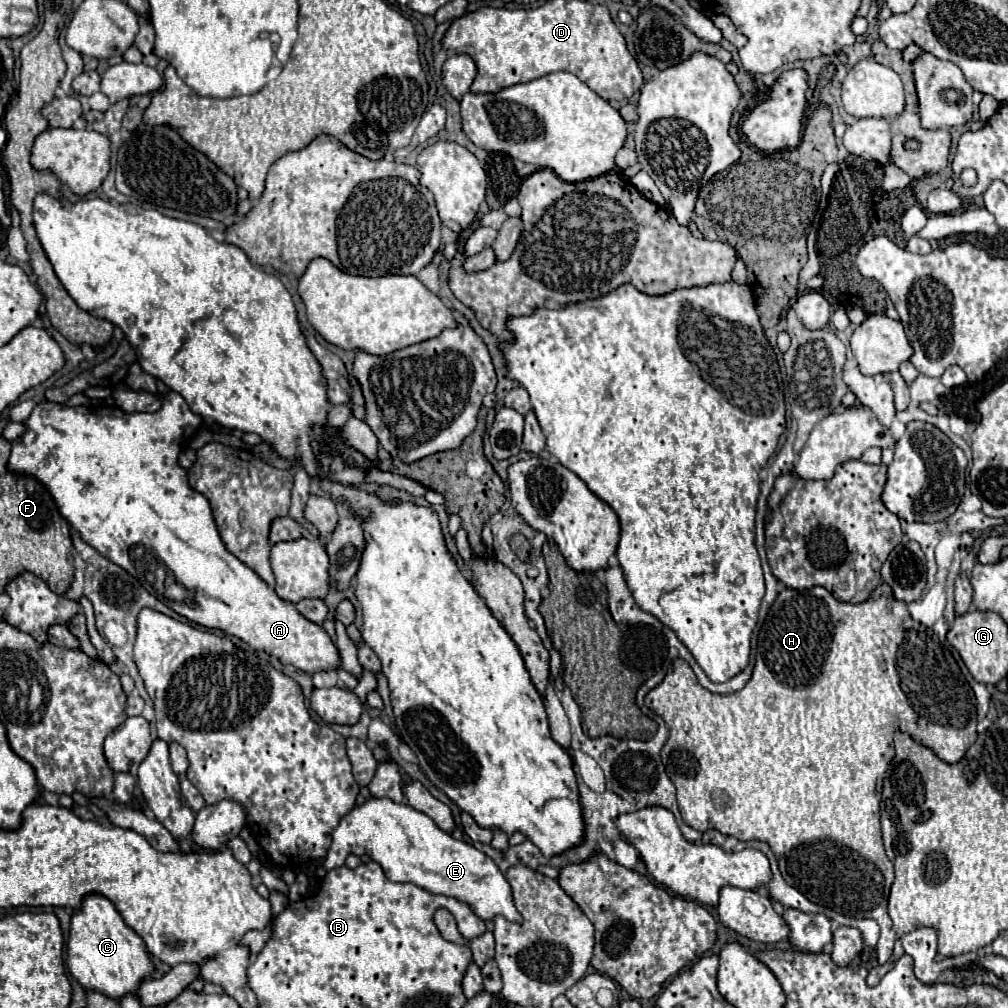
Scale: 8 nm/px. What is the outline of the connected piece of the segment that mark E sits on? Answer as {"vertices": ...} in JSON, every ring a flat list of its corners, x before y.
{"vertices":[[368,799,354,807,334,829,324,867,328,871,342,867,348,855,368,855,372,861,380,863,390,881,414,883,430,893,466,901,480,919,504,915,508,921,522,921,512,903,512,889,494,861,474,845,458,841,438,829,430,817,410,805,398,805,392,803,392,799]]}

